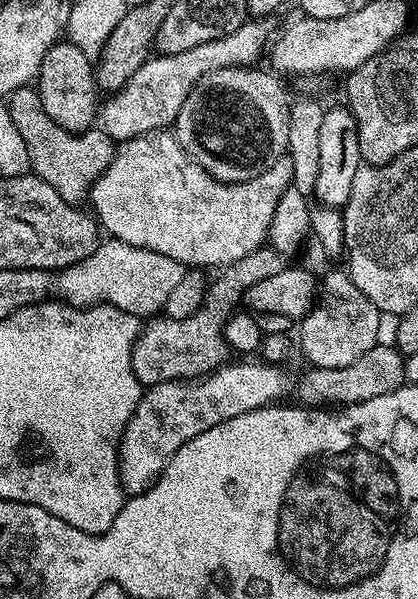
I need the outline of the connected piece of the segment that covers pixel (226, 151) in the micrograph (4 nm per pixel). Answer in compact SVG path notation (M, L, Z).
M233 66L207 72L191 88L179 110L177 142L220 182L251 180L289 149L290 103L285 102L284 81L268 69L259 69Z

